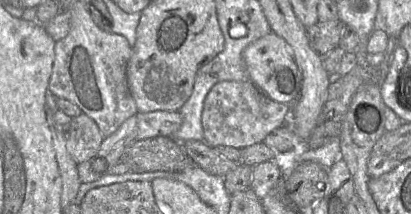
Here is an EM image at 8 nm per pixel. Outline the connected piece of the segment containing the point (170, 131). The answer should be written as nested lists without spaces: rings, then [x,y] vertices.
[[[179,111],[138,112],[136,116],[138,140],[156,136],[172,137],[182,124],[182,116]]]

